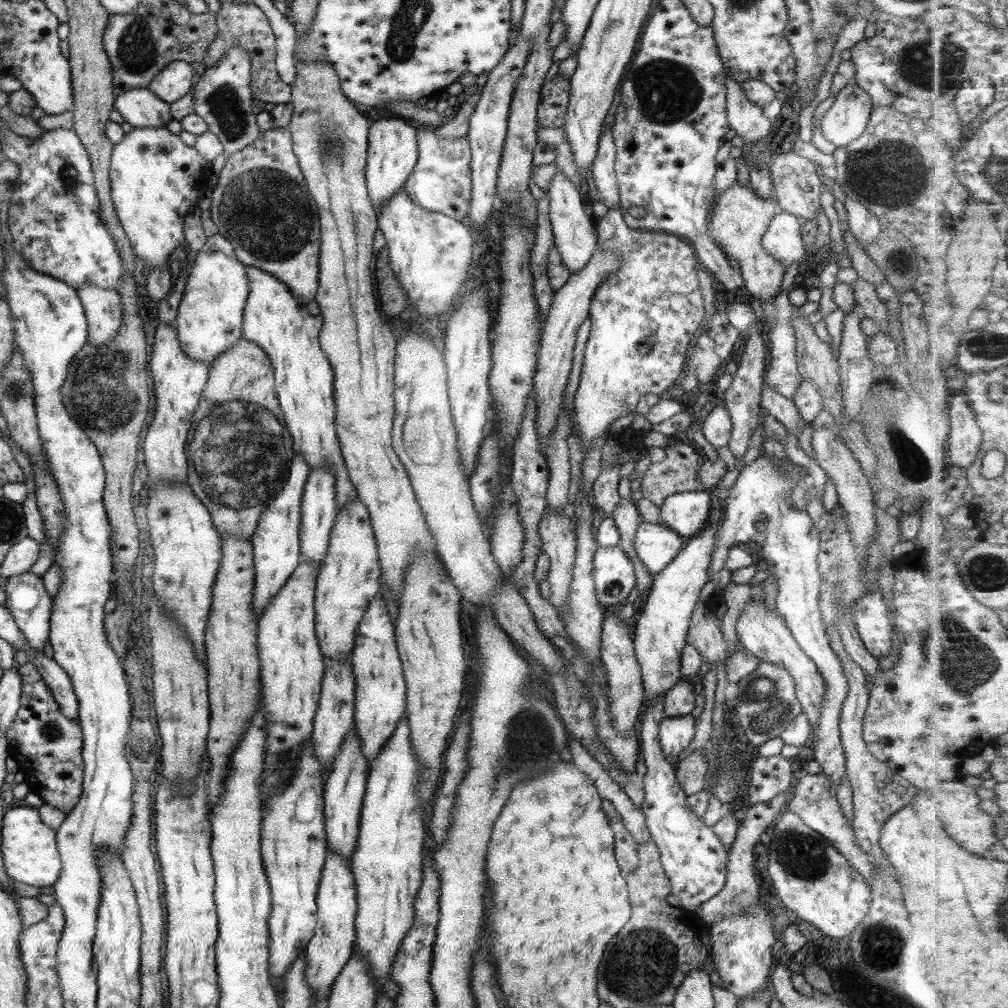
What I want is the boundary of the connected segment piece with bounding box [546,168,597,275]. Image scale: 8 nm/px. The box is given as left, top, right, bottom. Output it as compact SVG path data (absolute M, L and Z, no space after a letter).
M557 169L556 176L550 181L550 188L546 194L550 196L549 217L553 228L554 242L562 257L562 263L570 271L570 275L578 273L590 263L594 251L597 249L597 234L595 233L595 219L586 214L582 196L563 172Z

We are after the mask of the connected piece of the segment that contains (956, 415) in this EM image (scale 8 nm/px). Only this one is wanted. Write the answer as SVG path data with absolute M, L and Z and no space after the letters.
M958 387L951 399L950 465L969 468L979 459L984 435L976 411Z

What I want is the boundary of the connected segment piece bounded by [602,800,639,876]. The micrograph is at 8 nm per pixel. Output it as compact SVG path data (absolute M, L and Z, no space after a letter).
M603 800L602 807L614 833L615 856L616 860L618 860L618 866L624 876L632 874L636 870L639 861L635 838L627 831L620 814L614 809L612 803Z

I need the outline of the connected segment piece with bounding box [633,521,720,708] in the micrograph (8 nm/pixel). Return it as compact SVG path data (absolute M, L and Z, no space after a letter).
M720 521L700 530L682 547L682 550L664 570L653 574L653 585L646 599L633 634L635 655L641 666L641 677L645 688L644 708L658 695L666 694L681 680L681 652L686 644L686 633L690 628L691 614L697 605L702 588L708 584Z

